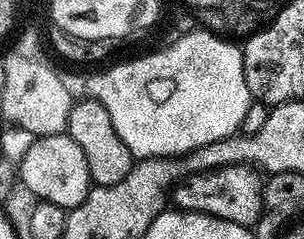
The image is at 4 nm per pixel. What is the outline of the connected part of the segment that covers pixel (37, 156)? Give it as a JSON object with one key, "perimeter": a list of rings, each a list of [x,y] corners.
{"perimeter":[[[66,132],[35,137],[33,144],[22,157],[19,175],[24,187],[32,192],[36,199],[58,204],[67,211],[82,204],[82,200],[86,200],[88,191],[93,185],[82,148],[78,148],[78,144],[74,144],[74,140]]]}

